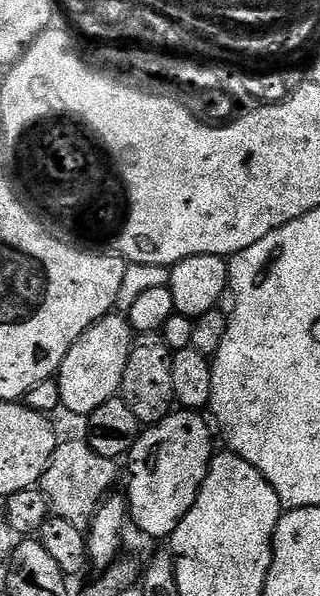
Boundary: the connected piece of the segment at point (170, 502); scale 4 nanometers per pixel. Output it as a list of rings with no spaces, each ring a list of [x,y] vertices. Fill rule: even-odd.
[[[197,411],[170,412],[162,421],[142,428],[135,447],[129,452],[128,516],[154,539],[172,538],[183,515],[191,511],[203,487],[203,479],[207,479],[209,465],[215,456],[214,430],[201,416]]]

